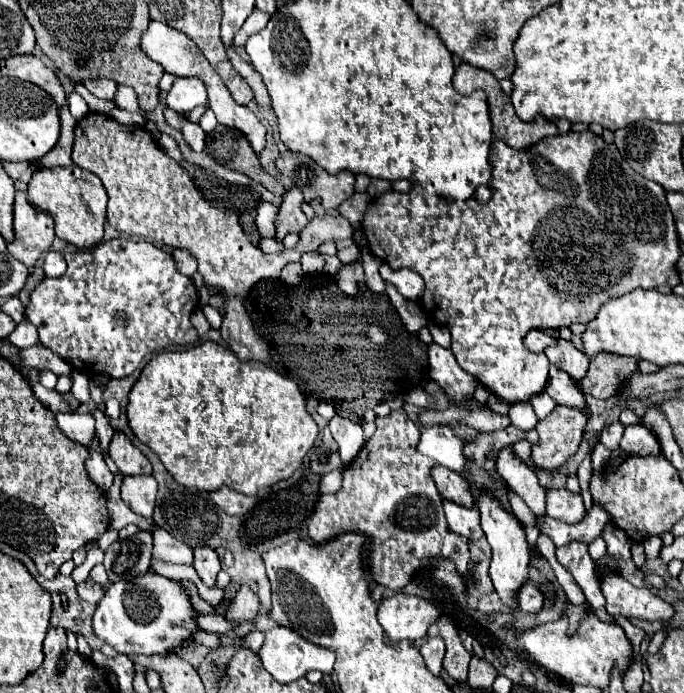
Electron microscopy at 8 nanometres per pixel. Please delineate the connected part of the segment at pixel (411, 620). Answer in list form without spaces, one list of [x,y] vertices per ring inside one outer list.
[[[395,592],[391,598],[381,600],[379,610],[377,610],[377,618],[391,640],[411,640],[413,642],[413,640],[423,638],[427,634],[427,628],[439,618],[439,610],[425,598],[411,596],[405,592]]]

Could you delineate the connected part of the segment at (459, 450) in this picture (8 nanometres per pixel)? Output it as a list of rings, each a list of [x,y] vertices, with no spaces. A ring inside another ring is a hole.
[[[431,426],[427,430],[421,430],[417,448],[421,454],[455,472],[463,472],[471,466],[471,462],[463,454],[463,440],[457,438],[447,426]]]

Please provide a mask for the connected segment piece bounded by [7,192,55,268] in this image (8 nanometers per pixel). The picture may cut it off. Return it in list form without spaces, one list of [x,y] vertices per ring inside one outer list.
[[[25,192],[15,194],[15,220],[13,220],[15,238],[7,244],[9,252],[23,262],[27,268],[33,268],[37,258],[47,252],[53,244],[53,218],[27,202]]]

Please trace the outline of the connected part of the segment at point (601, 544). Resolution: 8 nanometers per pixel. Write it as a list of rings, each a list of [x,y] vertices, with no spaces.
[[[602,536],[596,538],[588,545],[591,557],[596,561],[607,553],[607,547]]]

